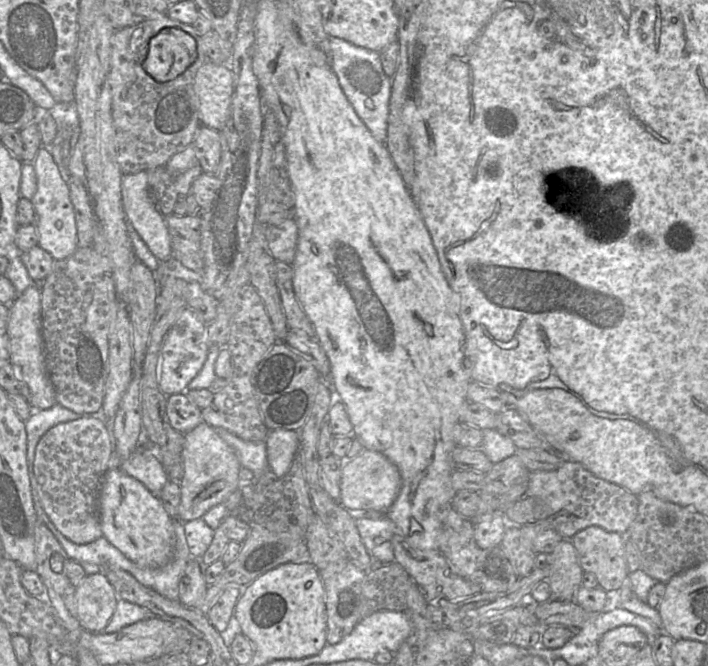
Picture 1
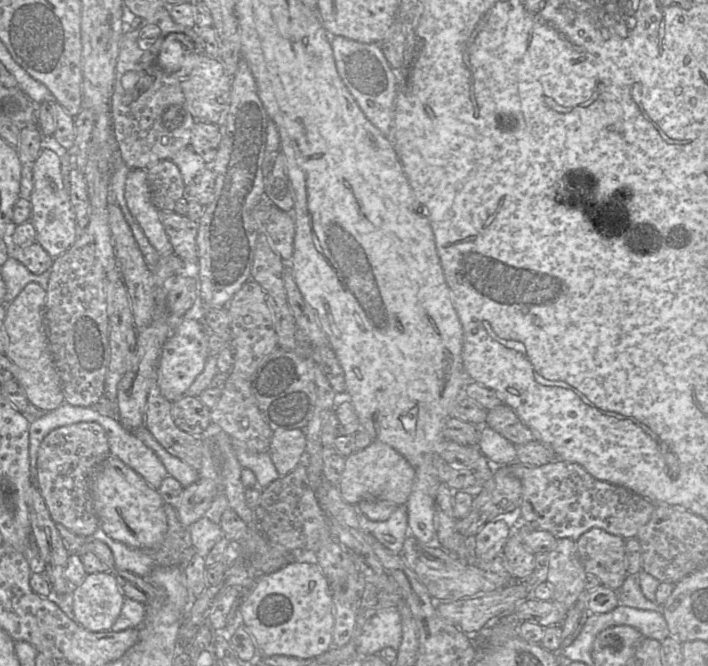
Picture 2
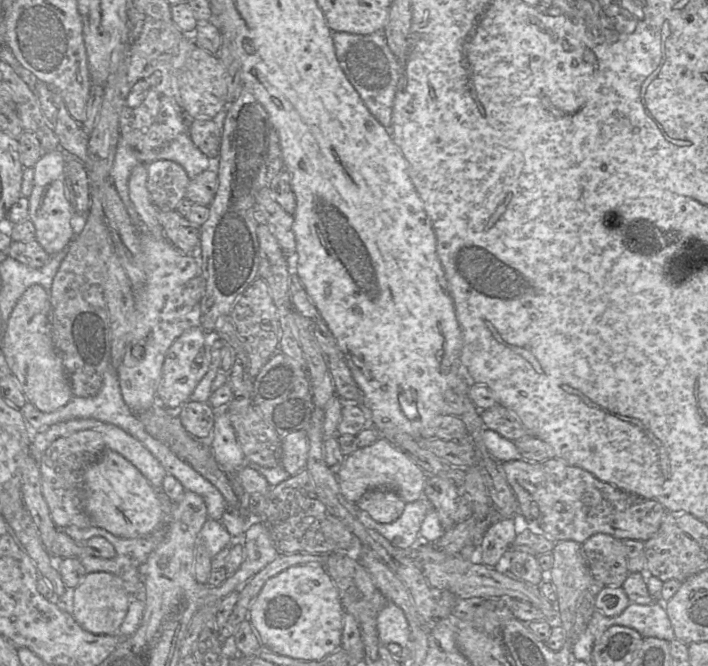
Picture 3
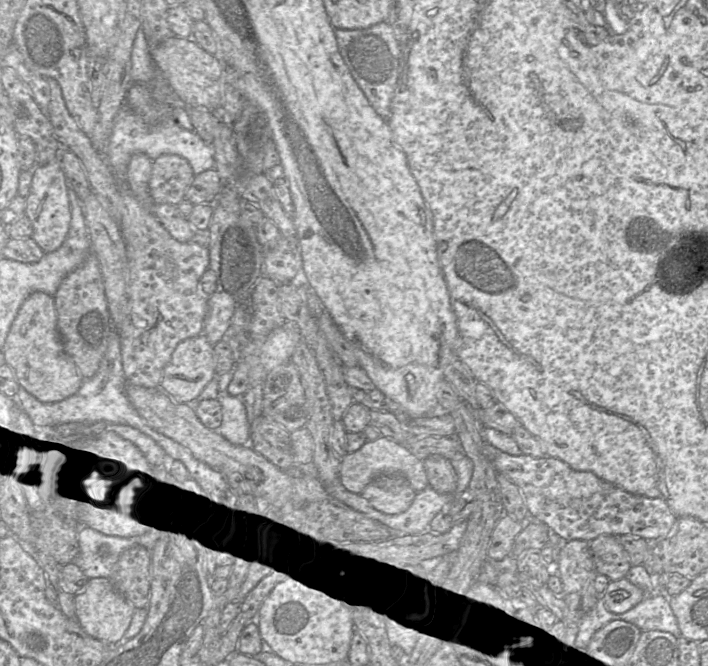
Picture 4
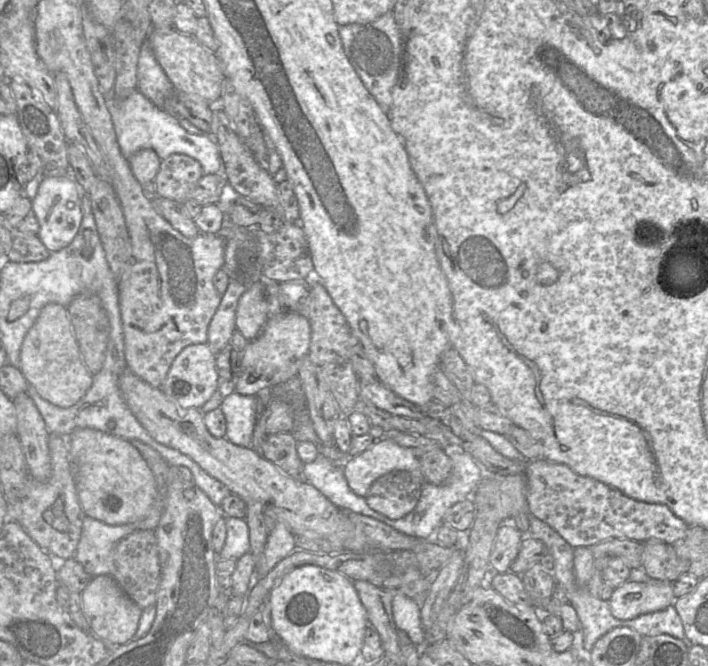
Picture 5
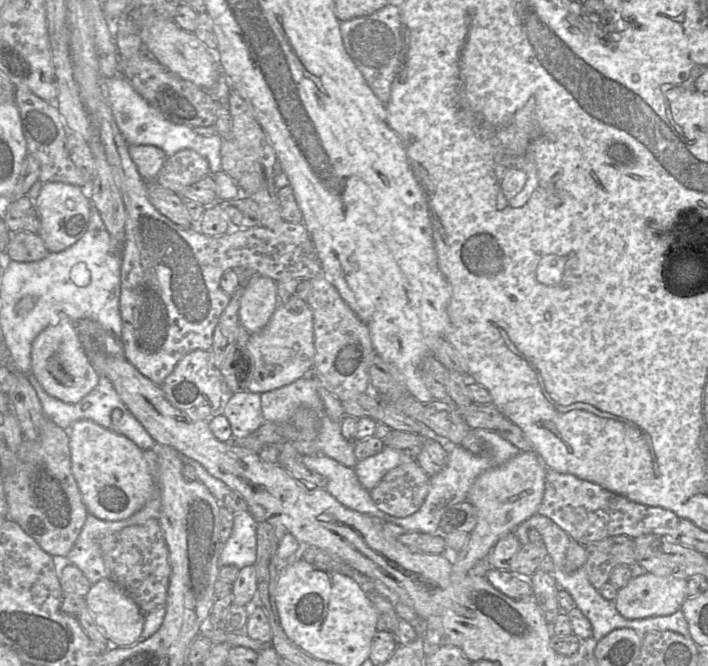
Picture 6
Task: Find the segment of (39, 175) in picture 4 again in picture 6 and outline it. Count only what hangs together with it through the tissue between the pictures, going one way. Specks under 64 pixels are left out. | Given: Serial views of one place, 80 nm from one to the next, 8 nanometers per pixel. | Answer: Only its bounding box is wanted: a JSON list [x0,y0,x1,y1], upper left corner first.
[33,182,92,253]

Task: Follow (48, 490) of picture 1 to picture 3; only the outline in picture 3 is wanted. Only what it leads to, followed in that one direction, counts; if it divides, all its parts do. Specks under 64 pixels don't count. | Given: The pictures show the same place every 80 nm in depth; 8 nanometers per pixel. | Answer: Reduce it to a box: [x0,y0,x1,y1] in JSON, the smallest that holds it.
[40,429,106,529]

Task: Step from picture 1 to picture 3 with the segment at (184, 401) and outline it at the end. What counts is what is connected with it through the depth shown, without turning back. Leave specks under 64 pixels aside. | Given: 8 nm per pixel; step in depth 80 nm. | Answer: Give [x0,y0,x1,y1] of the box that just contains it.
[177,399,215,439]

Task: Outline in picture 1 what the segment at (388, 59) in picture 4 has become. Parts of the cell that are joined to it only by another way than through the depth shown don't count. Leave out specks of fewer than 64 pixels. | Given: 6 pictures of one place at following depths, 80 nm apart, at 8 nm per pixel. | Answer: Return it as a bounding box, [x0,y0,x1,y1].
[329,37,392,145]

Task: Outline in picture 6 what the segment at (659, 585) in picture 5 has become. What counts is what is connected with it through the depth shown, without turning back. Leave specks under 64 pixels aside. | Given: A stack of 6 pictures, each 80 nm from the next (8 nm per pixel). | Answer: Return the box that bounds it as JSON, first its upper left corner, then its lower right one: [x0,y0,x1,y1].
[617,573,687,619]

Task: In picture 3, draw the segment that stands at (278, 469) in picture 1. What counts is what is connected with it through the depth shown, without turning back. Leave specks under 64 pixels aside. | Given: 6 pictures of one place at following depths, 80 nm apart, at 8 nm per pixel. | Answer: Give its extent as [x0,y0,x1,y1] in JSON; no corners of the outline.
[281,430,309,476]

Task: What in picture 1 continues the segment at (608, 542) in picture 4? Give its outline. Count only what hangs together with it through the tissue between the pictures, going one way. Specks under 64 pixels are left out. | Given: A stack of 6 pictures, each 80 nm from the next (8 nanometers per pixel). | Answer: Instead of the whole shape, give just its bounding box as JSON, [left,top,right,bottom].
[570,526,628,592]

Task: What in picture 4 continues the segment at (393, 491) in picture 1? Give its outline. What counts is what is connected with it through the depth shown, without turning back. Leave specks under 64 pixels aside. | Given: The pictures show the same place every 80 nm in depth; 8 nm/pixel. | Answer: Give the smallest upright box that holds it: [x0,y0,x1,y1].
[339,437,428,495]

